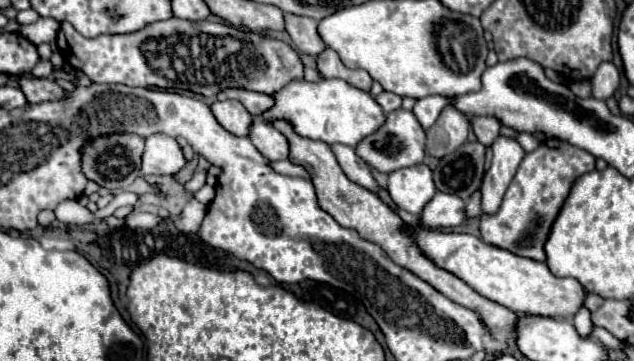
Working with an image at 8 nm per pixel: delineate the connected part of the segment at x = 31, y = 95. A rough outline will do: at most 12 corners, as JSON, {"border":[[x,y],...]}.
{"border":[[19,77],[29,103],[53,101],[63,89],[53,79]]}

